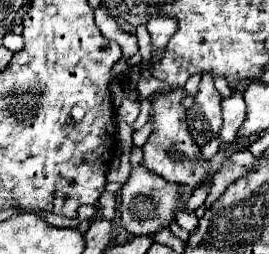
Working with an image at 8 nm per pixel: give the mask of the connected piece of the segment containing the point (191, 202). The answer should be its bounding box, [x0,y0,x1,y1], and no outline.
[184,181,212,211]

